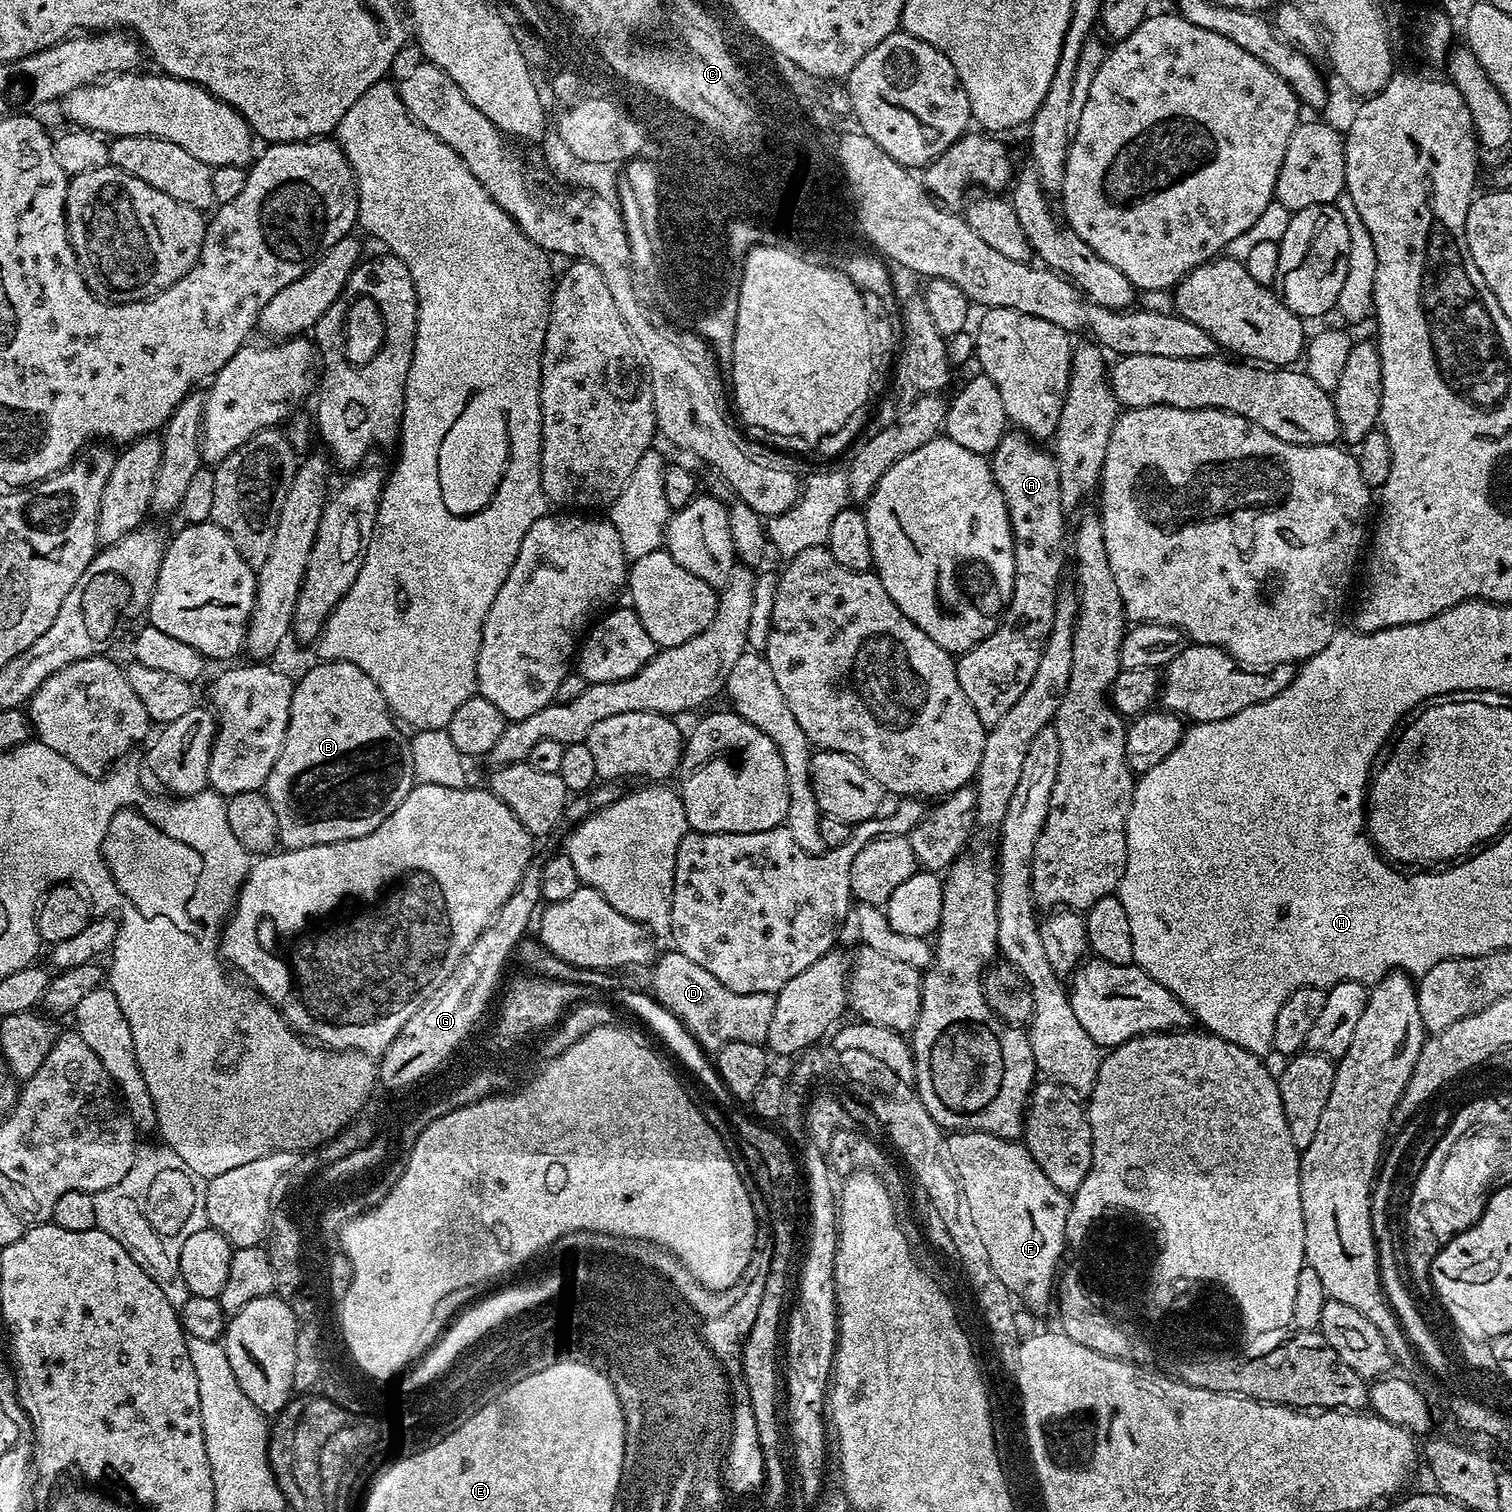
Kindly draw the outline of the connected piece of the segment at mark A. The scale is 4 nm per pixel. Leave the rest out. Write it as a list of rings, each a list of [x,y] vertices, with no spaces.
[[[1009,430],[1001,436],[998,446],[990,453],[992,477],[1002,490],[1002,498],[1006,498],[1010,514],[1014,538],[1014,590],[999,626],[989,636],[982,638],[978,646],[959,653],[956,660],[958,686],[962,686],[966,698],[970,698],[970,706],[974,706],[974,714],[978,714],[985,729],[994,727],[1005,714],[1010,714],[1014,702],[1018,702],[1026,686],[1030,686],[1030,678],[1034,678],[1034,670],[1038,670],[1038,658],[1042,658],[1044,640],[1050,638],[1050,626],[1054,626],[1054,606],[1062,591],[1060,575],[1064,572],[1064,548],[1066,552],[1066,510],[1060,497],[1055,455],[1051,451],[1043,452],[1040,448],[1043,447],[1031,436],[1026,436],[1019,430]]]

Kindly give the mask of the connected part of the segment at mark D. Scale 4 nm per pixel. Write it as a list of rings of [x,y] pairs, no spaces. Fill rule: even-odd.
[[[669,950],[664,957],[662,956],[655,961],[651,969],[651,991],[655,1000],[680,1020],[682,1026],[703,1049],[715,1054],[730,1042],[764,1044],[767,1041],[770,1018],[774,1016],[776,1001],[773,993],[738,994],[722,986],[722,982],[718,982],[714,974],[702,970],[698,962],[690,962],[686,954]]]

